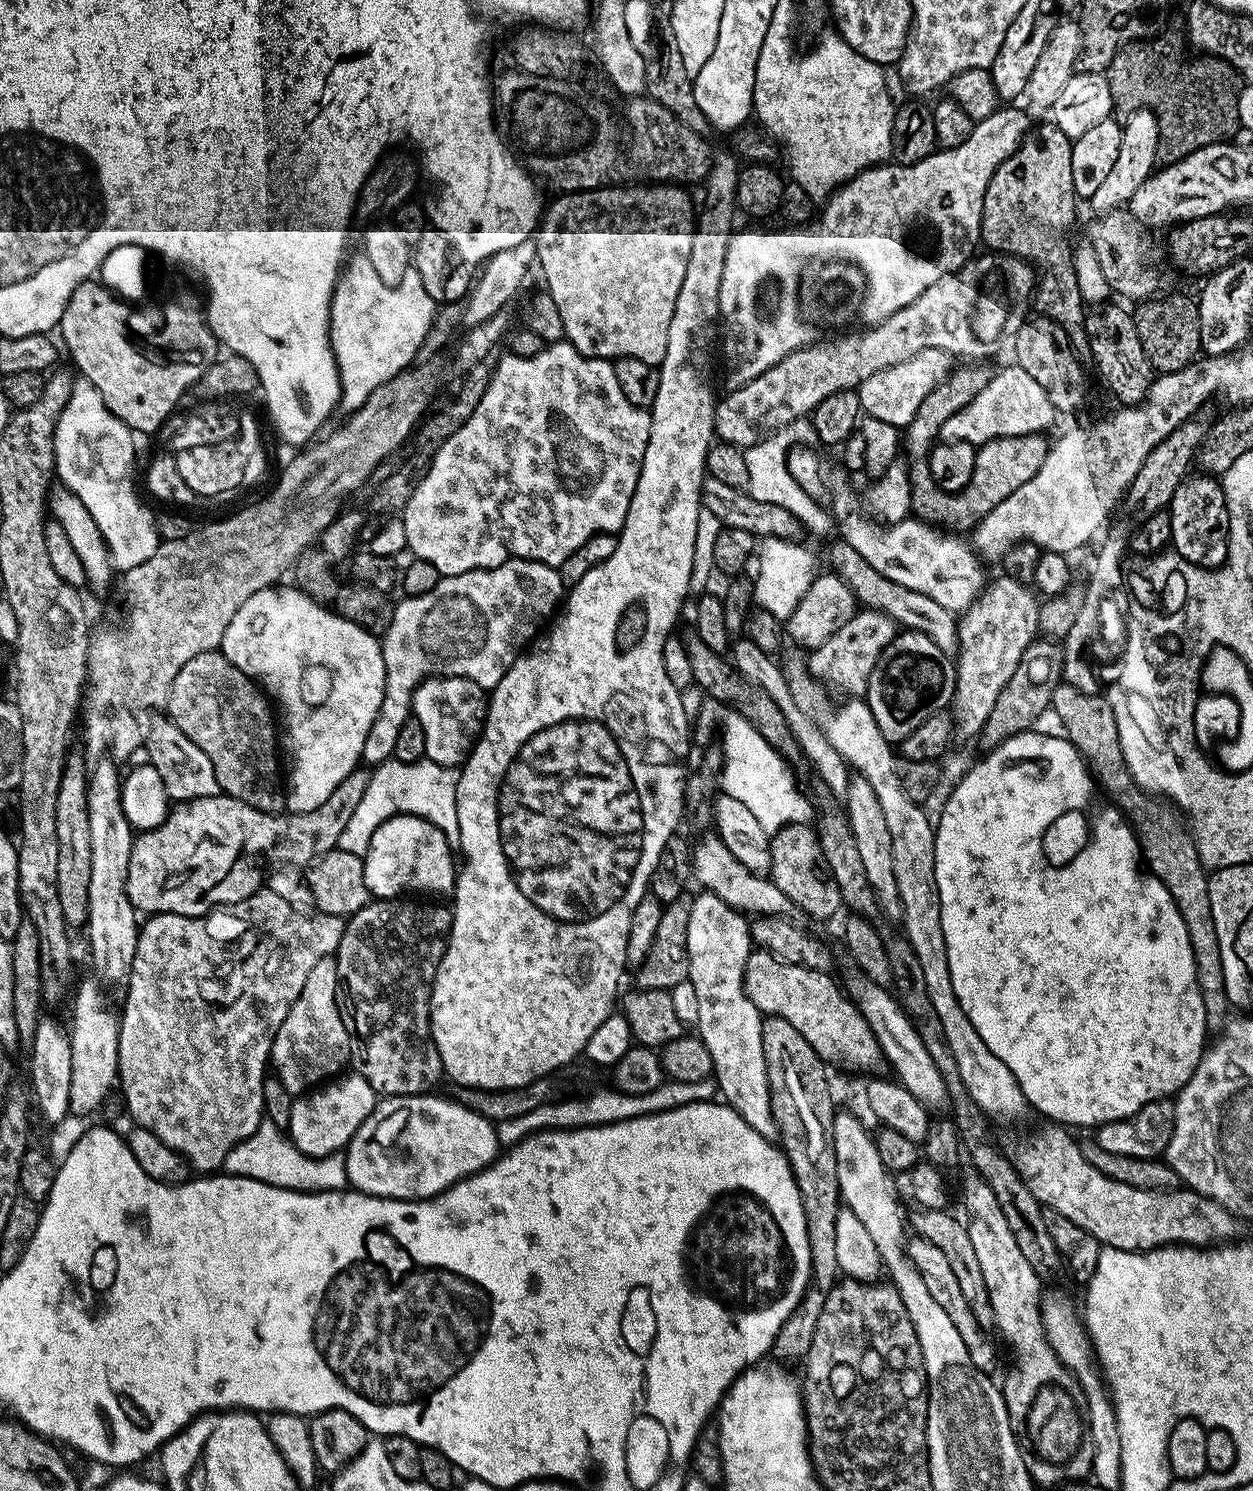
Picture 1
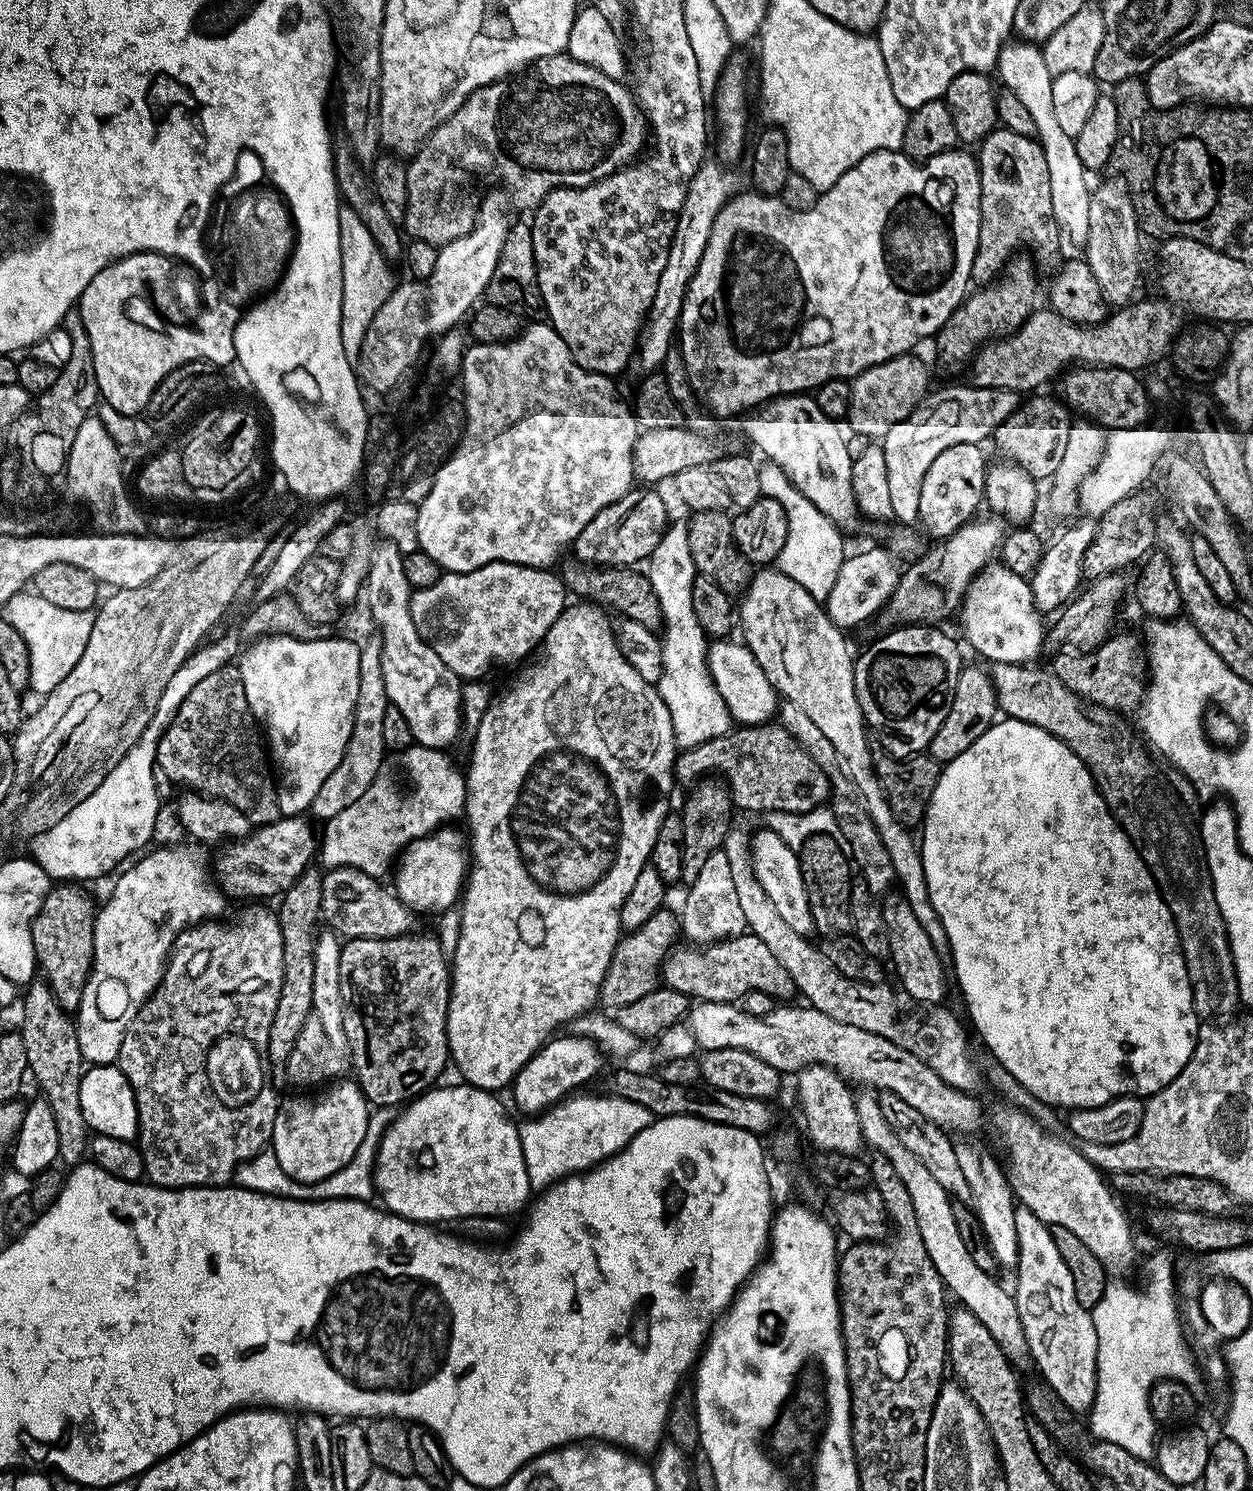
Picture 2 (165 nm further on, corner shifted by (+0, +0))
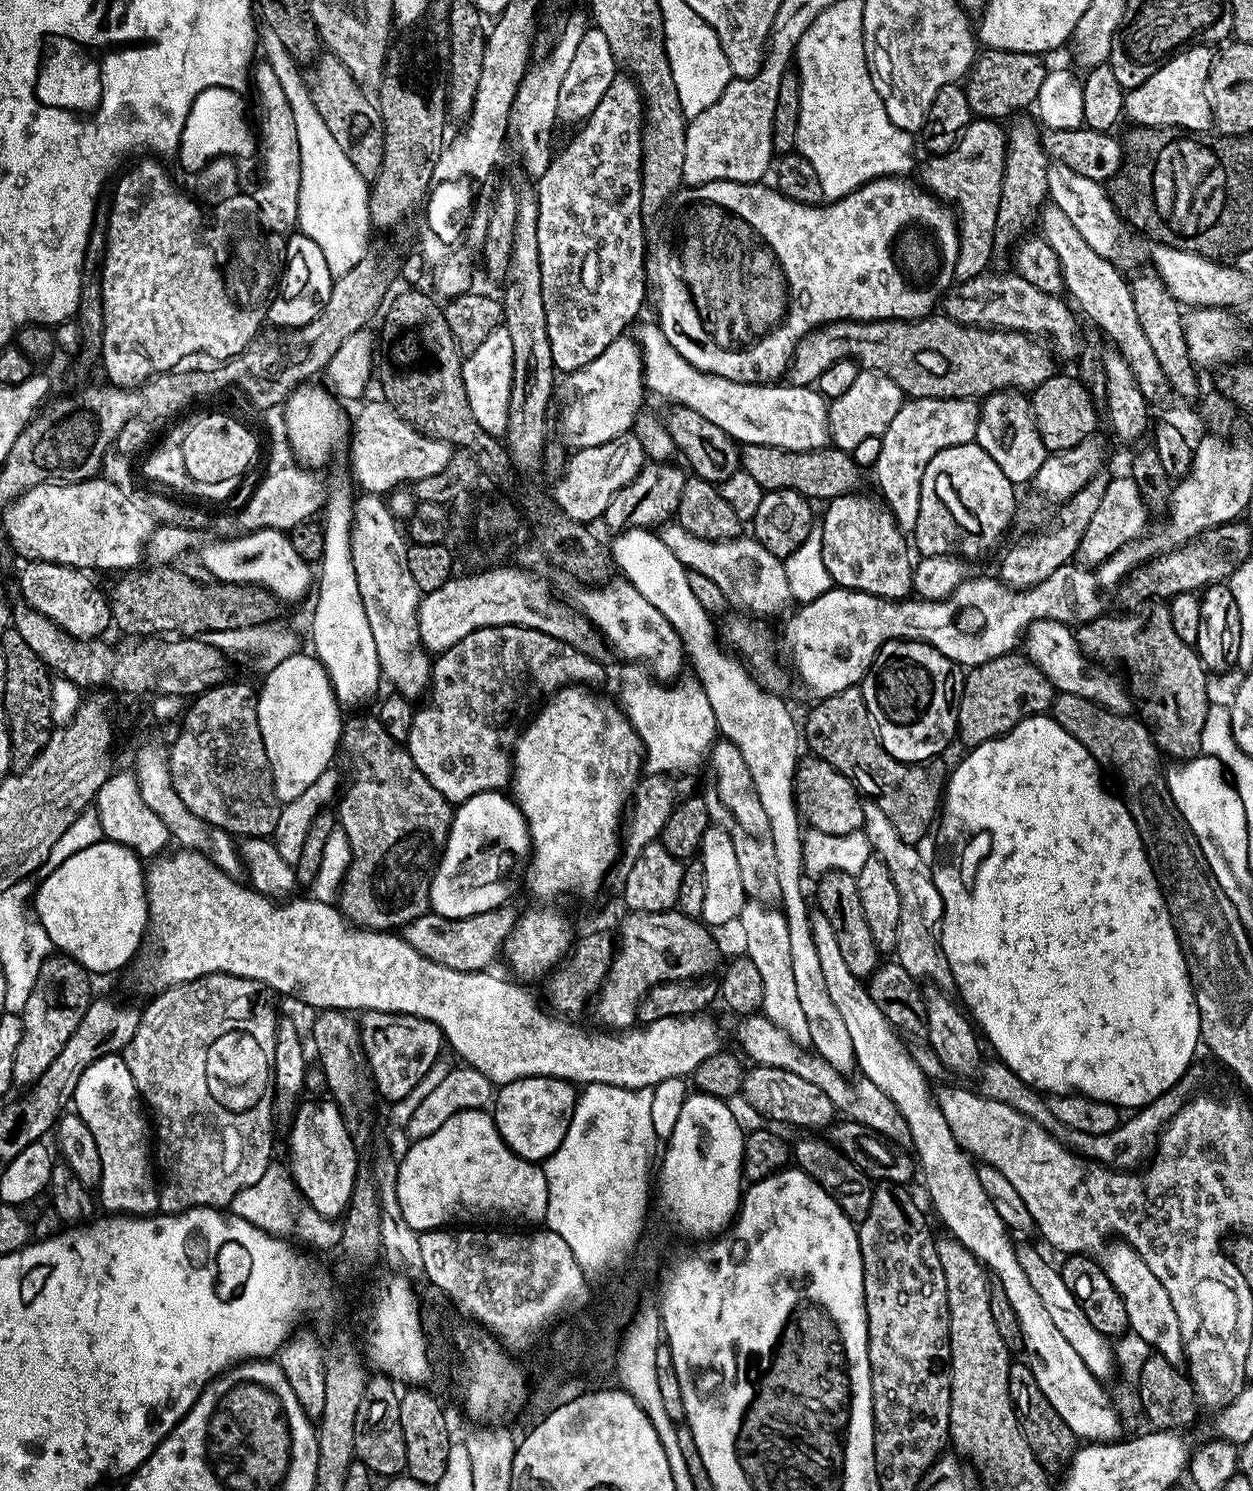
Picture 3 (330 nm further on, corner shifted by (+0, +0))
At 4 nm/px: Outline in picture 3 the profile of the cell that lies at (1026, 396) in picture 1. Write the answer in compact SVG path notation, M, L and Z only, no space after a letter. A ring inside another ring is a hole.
M912 398L902 405L898 414L894 414L894 422L890 422L890 426L880 437L882 454L878 454L874 475L880 483L879 495L899 524L901 532L911 533L918 522L918 498L922 494L922 474L930 458L934 458L934 454L950 446L973 443L979 417L980 404L975 399Z

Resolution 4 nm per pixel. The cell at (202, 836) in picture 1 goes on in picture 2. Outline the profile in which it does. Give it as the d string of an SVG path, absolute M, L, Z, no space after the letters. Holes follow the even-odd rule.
M281 815L274 823L259 825L251 834L229 843L223 849L225 852L214 860L214 872L218 877L219 887L229 897L274 896L276 898L287 891L313 863L318 852L317 829L315 832L304 819L303 815Z

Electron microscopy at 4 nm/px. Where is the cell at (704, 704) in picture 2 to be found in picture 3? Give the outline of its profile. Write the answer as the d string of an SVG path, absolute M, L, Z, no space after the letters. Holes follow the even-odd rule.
M644 672L621 682L618 699L619 707L640 736L643 767L652 774L684 774L692 770L688 768L701 767L718 736L710 698L706 698L699 683L665 686L655 679L648 680L649 673Z

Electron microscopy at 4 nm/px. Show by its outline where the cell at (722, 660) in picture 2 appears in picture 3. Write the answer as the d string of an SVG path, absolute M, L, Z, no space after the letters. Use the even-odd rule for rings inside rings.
M625 528L622 532L617 532L611 537L610 540L610 555L612 557L612 563L618 569L619 575L623 579L627 580L629 584L634 586L634 590L638 590L638 594L642 594L642 598L646 598L646 602L650 602L650 606L654 606L654 610L658 610L658 614L662 614L662 618L666 618L666 622L670 622L670 626L674 626L674 630L680 636L680 640L684 643L684 650L686 653L687 663L690 668L696 671L695 679L698 681L701 688L703 688L706 698L710 698L710 710L714 710L714 718L716 719L716 726L719 735L723 739L730 741L734 746L738 746L738 750L742 750L742 758L746 762L746 766L750 769L750 778L754 778L754 786L758 790L758 798L762 801L762 810L766 810L766 818L770 818L770 832L774 834L774 850L776 851L778 861L778 890L780 891L780 898L778 901L779 907L784 913L786 918L786 930L790 933L790 966L794 970L794 986L798 993L798 1002L802 1006L802 1011L806 1018L810 1029L810 1048L815 1052L817 1056L821 1056L826 1062L830 1062L830 1066L834 1066L834 1070L837 1074L844 1074L844 1072L853 1071L856 1068L856 1055L854 1054L854 1042L850 1042L850 1034L846 1031L846 1022L842 1019L842 1013L834 1007L834 1002L830 998L830 994L826 987L826 981L824 975L822 975L822 966L818 963L818 949L814 946L814 938L812 937L812 915L810 913L810 907L808 908L808 900L804 897L804 884L802 879L804 876L804 832L802 831L802 817L796 810L796 794L794 791L794 781L796 778L796 765L802 756L802 732L798 727L798 720L792 717L792 712L779 700L780 696L775 691L771 691L757 679L755 675L746 667L743 659L737 658L731 651L725 650L723 652L720 649L722 647L721 641L718 639L717 629L712 629L714 624L713 617L709 616L706 610L702 610L701 604L698 603L698 598L694 598L694 593L690 591L690 582L688 581L689 569L684 567L682 562L678 562L678 558L674 558L674 554L670 554L670 550L666 547L666 542L662 542L662 538L655 532L646 528Z

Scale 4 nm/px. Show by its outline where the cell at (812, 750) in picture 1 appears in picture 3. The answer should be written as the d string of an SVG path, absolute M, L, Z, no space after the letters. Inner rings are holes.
M864 800L864 827L868 844L873 853L886 862L890 870L890 878L894 878L894 886L898 890L898 899L902 901L902 914L898 917L898 942L894 953L895 963L902 965L920 982L931 982L937 988L945 990L953 987L952 971L946 962L946 954L940 945L940 925L944 923L944 907L942 894L938 894L938 886L934 882L933 865L924 861L921 850L915 844L902 842L898 838L898 830L894 830L894 822L878 810L874 801Z

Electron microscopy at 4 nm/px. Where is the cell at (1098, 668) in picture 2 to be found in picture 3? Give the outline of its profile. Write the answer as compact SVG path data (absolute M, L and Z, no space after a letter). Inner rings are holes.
M1149 602L1123 614L1105 614L1079 625L1075 629L1076 641L1089 661L1109 670L1124 667L1123 675L1131 691L1138 700L1140 695L1144 703L1142 719L1161 753L1165 757L1173 756L1176 762L1192 760L1201 755L1202 726L1206 726L1210 707L1209 673L1195 647L1178 638L1167 603Z

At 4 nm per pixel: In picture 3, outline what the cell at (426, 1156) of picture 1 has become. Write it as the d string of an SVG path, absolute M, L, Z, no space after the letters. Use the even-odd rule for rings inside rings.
M471 1108L454 1114L454 1118L446 1118L446 1122L442 1122L434 1134L413 1140L407 1146L408 1153L398 1160L398 1203L403 1217L416 1233L443 1228L451 1225L451 1220L487 1222L492 1226L536 1226L539 1225L536 1223L544 1220L548 1191L543 1167L514 1154L514 1150L510 1150L510 1146L506 1146L498 1134L495 1119L487 1111Z

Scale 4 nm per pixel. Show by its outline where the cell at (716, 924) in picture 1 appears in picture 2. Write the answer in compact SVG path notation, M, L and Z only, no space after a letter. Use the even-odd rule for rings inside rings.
M723 850L710 854L699 871L698 880L686 888L688 897L684 900L684 913L679 913L679 923L683 935L688 935L693 945L707 946L718 940L727 940L729 936L739 936L745 931L746 925L742 918L742 906L738 906L738 894L734 890L734 878L730 878L730 862Z

